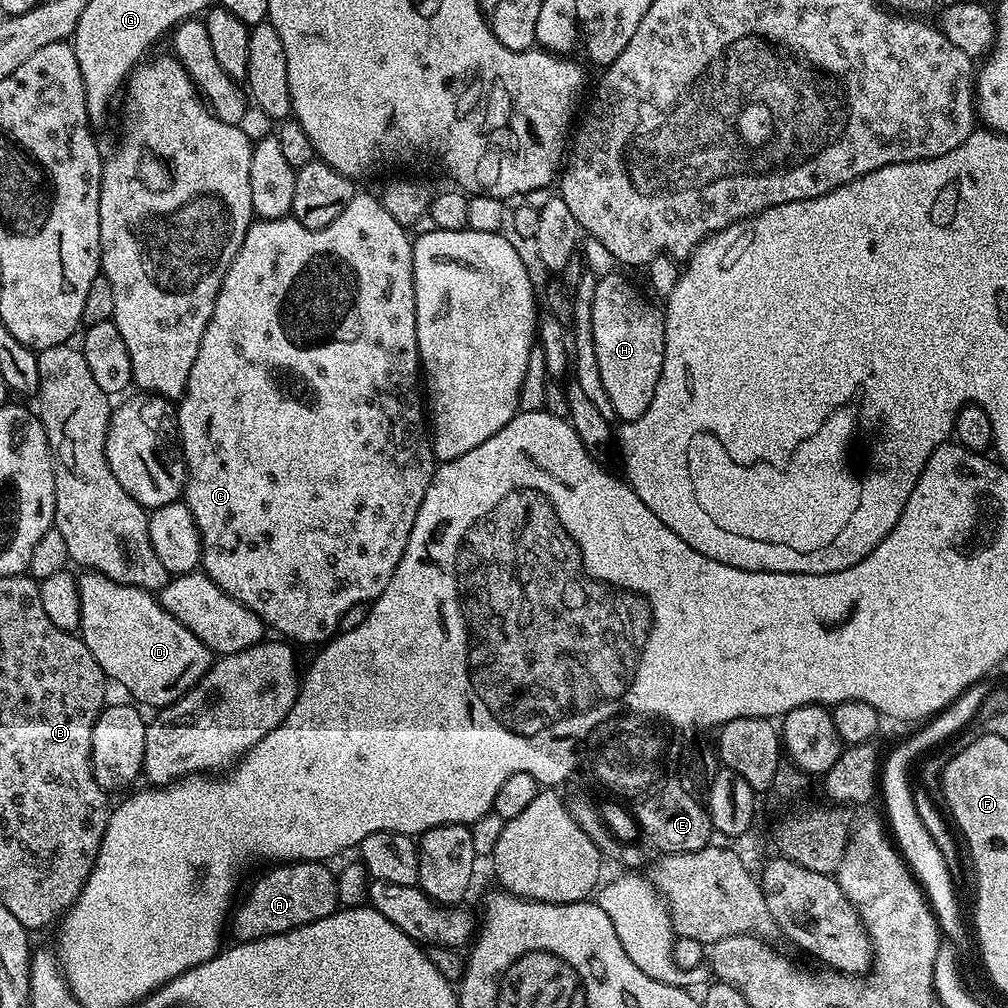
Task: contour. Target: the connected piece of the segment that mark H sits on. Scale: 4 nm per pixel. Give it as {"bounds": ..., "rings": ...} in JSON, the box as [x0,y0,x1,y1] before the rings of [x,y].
{"bounds":[593,270,664,421],"rings":[[[613,270],[599,277],[594,292],[593,332],[602,386],[610,398],[615,415],[625,421],[642,418],[642,414],[650,410],[650,402],[654,402],[654,390],[658,386],[658,378],[664,365],[664,312],[656,309],[626,277],[619,276],[618,272]]]}

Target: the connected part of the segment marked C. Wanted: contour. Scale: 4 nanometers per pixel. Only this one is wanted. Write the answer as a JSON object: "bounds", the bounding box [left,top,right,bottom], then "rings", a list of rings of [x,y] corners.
{"bounds":[176,194,434,646],"rings":[[[357,194],[350,202],[350,206],[346,206],[346,210],[342,210],[342,214],[338,214],[338,218],[334,218],[334,222],[330,222],[330,226],[326,226],[322,230],[310,230],[306,226],[302,226],[302,222],[291,218],[282,220],[257,219],[246,230],[246,238],[234,258],[230,270],[226,270],[226,278],[222,282],[220,293],[214,302],[214,314],[210,318],[210,322],[206,326],[206,334],[202,334],[202,342],[198,346],[198,358],[194,358],[194,366],[190,366],[190,378],[186,382],[186,390],[178,401],[176,427],[178,429],[178,443],[182,449],[186,469],[182,500],[183,503],[187,504],[190,514],[196,519],[196,525],[200,531],[202,570],[223,592],[230,594],[230,598],[234,598],[238,602],[242,602],[242,606],[254,610],[254,614],[258,614],[258,618],[265,626],[271,631],[272,628],[276,631],[273,633],[279,634],[285,641],[295,642],[297,645],[316,644],[315,646],[320,646],[333,639],[340,628],[342,614],[346,614],[346,610],[350,610],[350,606],[368,604],[377,600],[382,594],[382,590],[386,590],[386,586],[390,586],[390,578],[394,578],[394,570],[406,550],[410,530],[414,530],[414,518],[418,518],[422,498],[426,498],[426,490],[432,481],[434,457],[430,432],[426,427],[426,404],[422,399],[422,372],[418,342],[416,341],[412,240],[404,232],[407,232],[405,225],[394,222],[394,218],[390,218],[386,206],[382,206],[375,195],[364,196],[364,194]]]}

